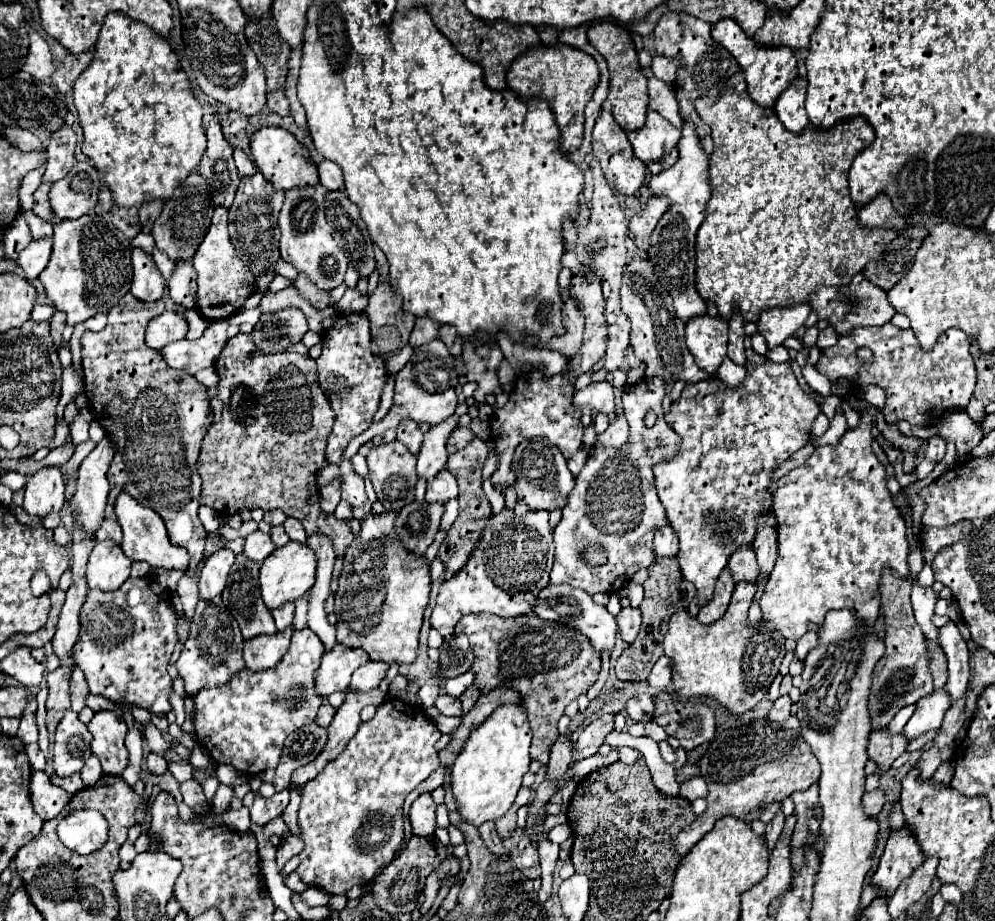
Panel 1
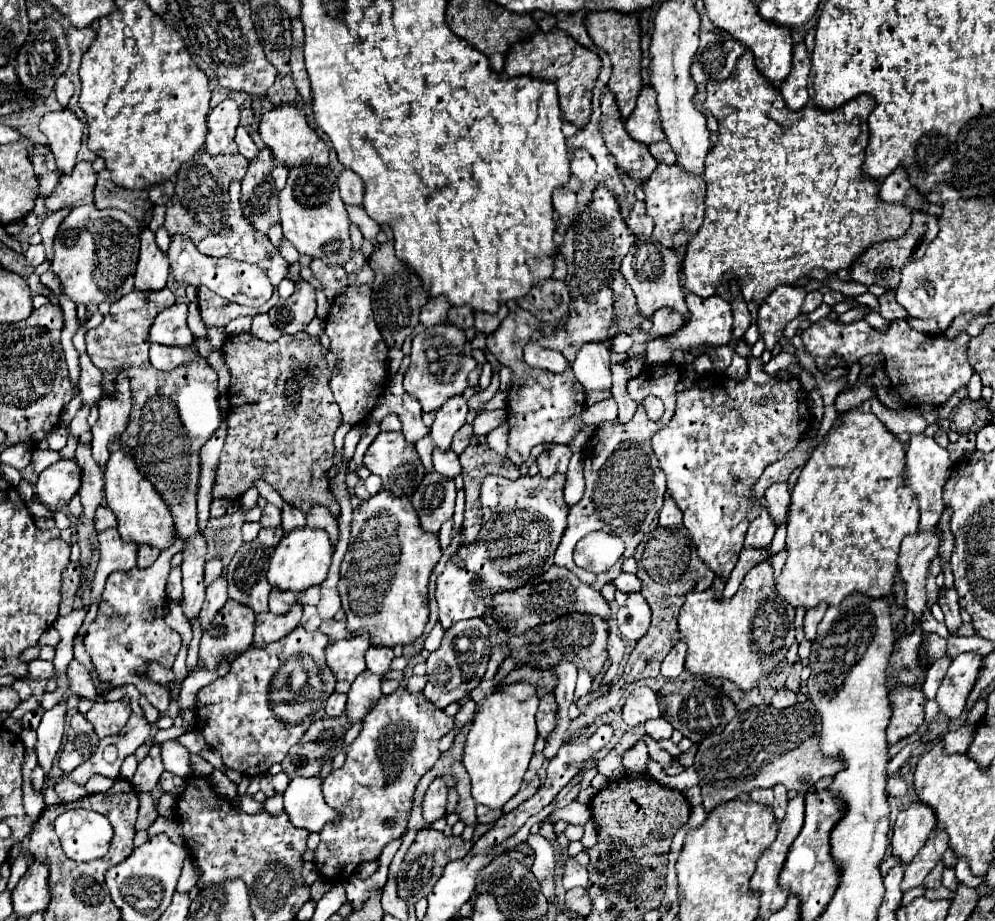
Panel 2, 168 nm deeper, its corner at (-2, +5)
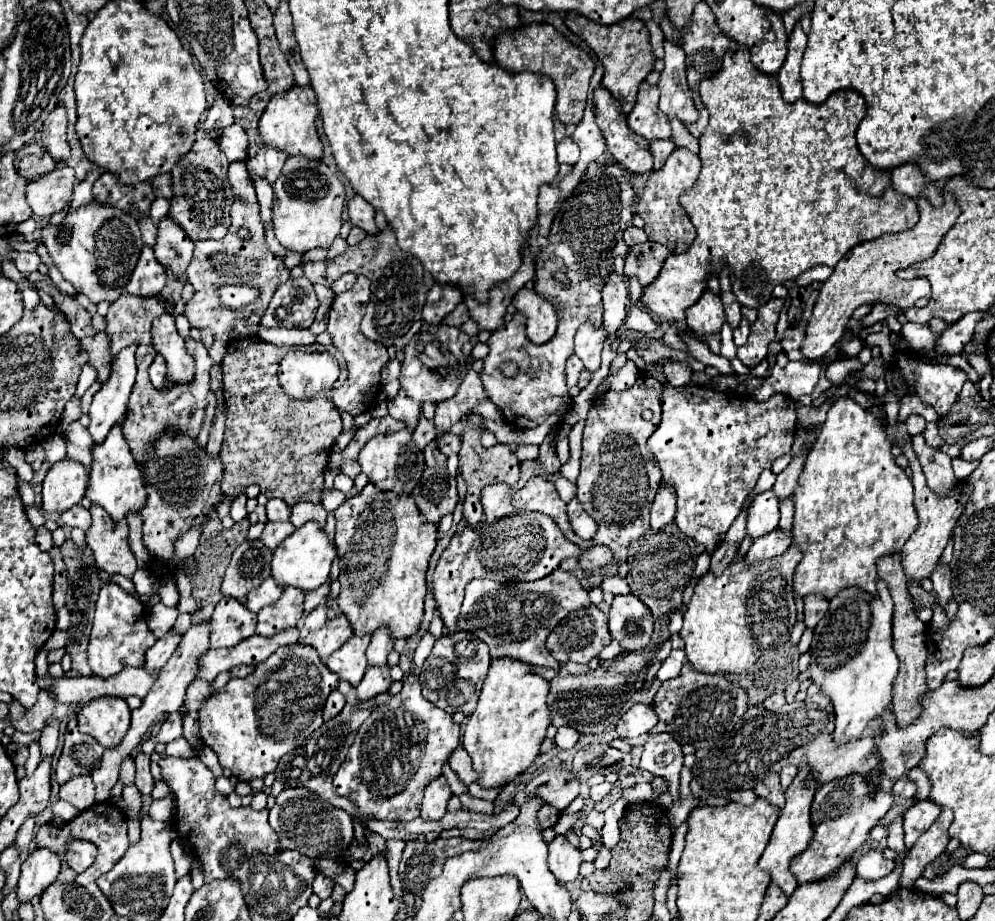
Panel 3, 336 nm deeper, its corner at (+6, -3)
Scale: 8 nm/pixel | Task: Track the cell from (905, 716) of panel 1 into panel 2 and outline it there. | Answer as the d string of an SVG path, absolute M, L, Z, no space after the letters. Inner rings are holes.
M944 656L937 660L928 668L926 680L923 684L922 691L926 699L934 699L936 692L951 664L952 660L949 656Z

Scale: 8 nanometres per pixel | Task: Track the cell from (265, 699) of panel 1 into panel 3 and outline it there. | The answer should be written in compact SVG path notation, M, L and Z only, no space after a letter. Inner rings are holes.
M296 644L278 648L268 660L256 666L256 672L246 678L232 678L224 690L216 692L202 708L200 708L200 736L206 746L210 746L218 758L222 768L230 768L238 780L250 782L252 778L264 778L274 772L280 758L300 744L322 724L322 708L326 698L338 686L338 676L330 672L322 662L318 652L312 646Z

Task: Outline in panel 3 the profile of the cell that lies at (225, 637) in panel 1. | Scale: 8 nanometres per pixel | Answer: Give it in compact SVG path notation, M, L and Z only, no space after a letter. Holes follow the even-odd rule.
M226 596L216 604L212 620L210 620L210 644L212 648L228 648L228 646L236 646L240 640L246 640L248 636L252 636L256 630L256 614L250 612L244 604L240 604L238 600L228 600Z

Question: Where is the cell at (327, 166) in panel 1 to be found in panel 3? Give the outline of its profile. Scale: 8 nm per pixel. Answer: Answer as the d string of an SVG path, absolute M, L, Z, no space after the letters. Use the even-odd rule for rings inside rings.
M354 196L348 202L348 212L350 212L350 222L354 226L362 228L368 234L378 234L378 226L374 222L376 210L366 200L362 200L362 196Z

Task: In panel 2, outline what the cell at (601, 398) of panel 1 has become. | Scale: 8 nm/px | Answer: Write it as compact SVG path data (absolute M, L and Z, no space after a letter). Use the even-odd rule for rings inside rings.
M586 344L572 362L576 380L582 380L586 390L610 390L610 350L606 344Z

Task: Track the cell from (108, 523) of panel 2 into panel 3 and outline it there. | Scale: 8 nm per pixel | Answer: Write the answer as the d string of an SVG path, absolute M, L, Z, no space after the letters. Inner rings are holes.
M82 504L72 506L70 510L62 512L62 514L60 514L60 520L62 520L62 524L66 524L66 526L70 526L70 528L78 526L78 528L82 528L82 530L88 530L88 528L90 528L90 522L92 522L90 512L88 512Z

